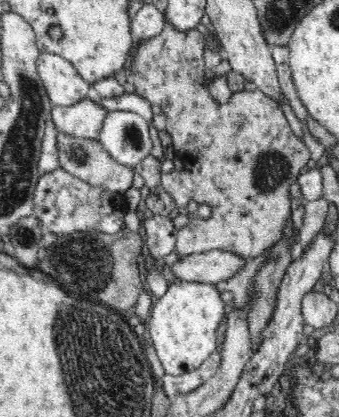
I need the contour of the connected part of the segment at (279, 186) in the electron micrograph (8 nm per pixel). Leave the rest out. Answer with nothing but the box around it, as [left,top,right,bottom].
[130,21,309,264]

